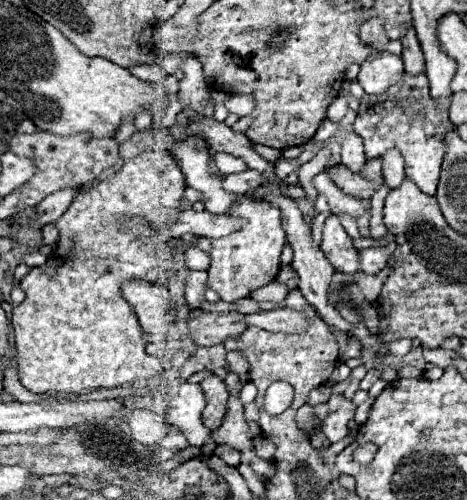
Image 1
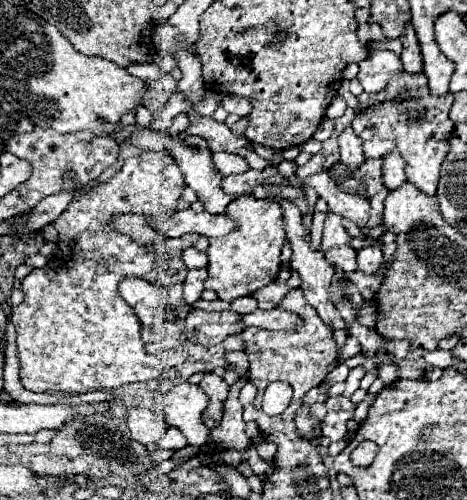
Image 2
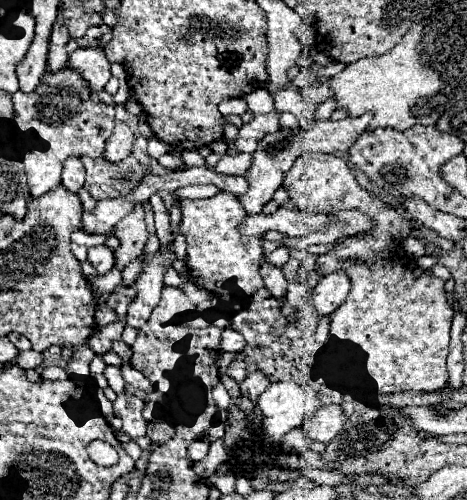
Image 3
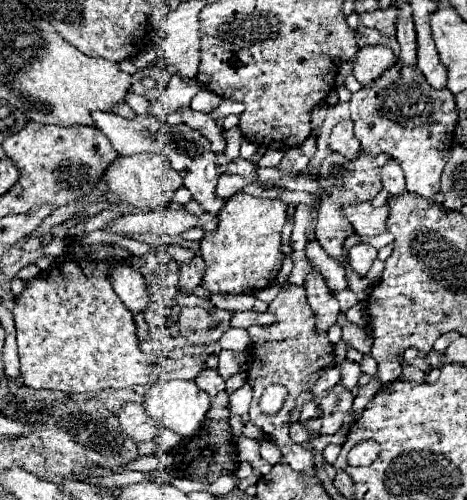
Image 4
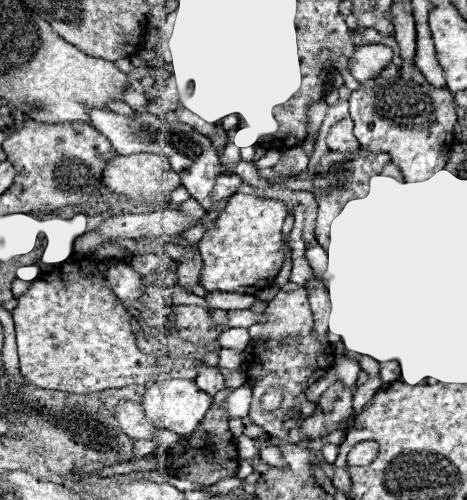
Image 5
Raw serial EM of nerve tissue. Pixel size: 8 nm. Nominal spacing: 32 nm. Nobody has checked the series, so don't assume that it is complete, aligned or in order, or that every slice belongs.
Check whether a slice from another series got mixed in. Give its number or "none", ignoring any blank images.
none

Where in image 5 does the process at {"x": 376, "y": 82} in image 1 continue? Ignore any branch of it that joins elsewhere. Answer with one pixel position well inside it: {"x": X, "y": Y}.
{"x": 367, "y": 62}

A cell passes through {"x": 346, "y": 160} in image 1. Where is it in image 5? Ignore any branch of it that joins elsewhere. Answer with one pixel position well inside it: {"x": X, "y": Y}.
{"x": 341, "y": 138}

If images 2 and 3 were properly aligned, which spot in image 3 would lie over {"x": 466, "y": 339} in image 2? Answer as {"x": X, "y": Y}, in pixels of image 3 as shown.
{"x": 0, "y": 339}

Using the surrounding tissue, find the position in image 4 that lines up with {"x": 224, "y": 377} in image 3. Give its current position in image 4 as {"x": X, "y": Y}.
{"x": 242, "y": 377}

